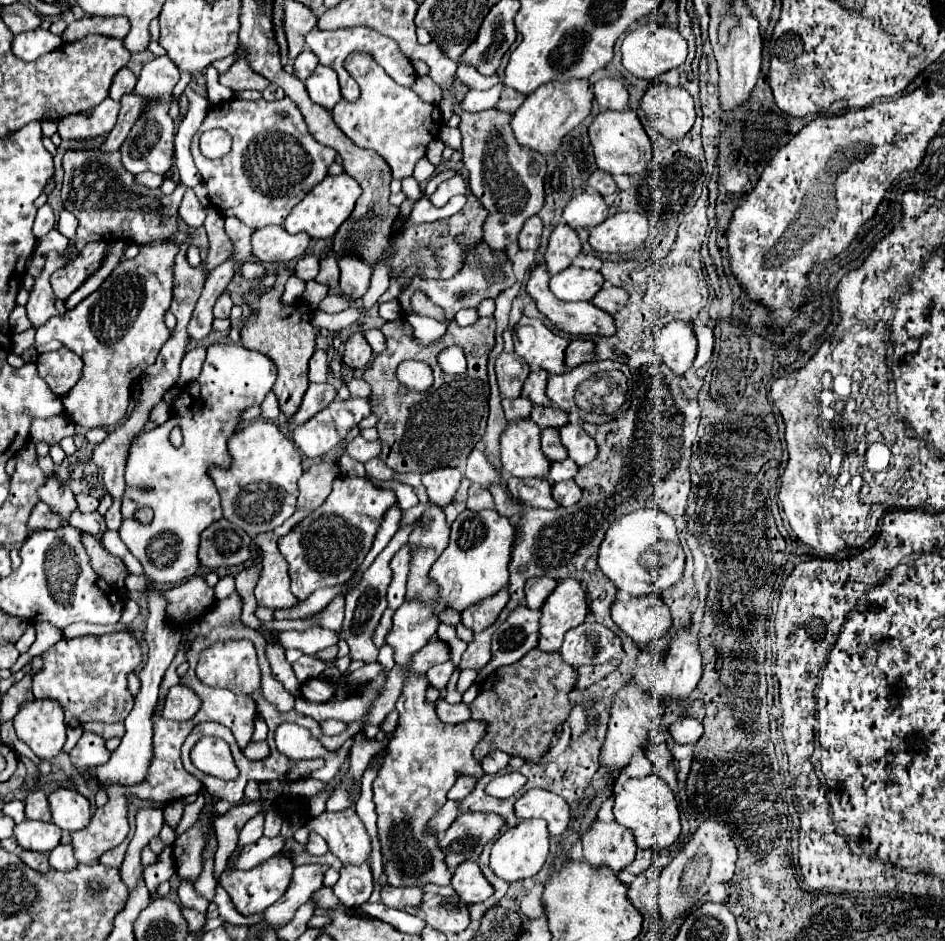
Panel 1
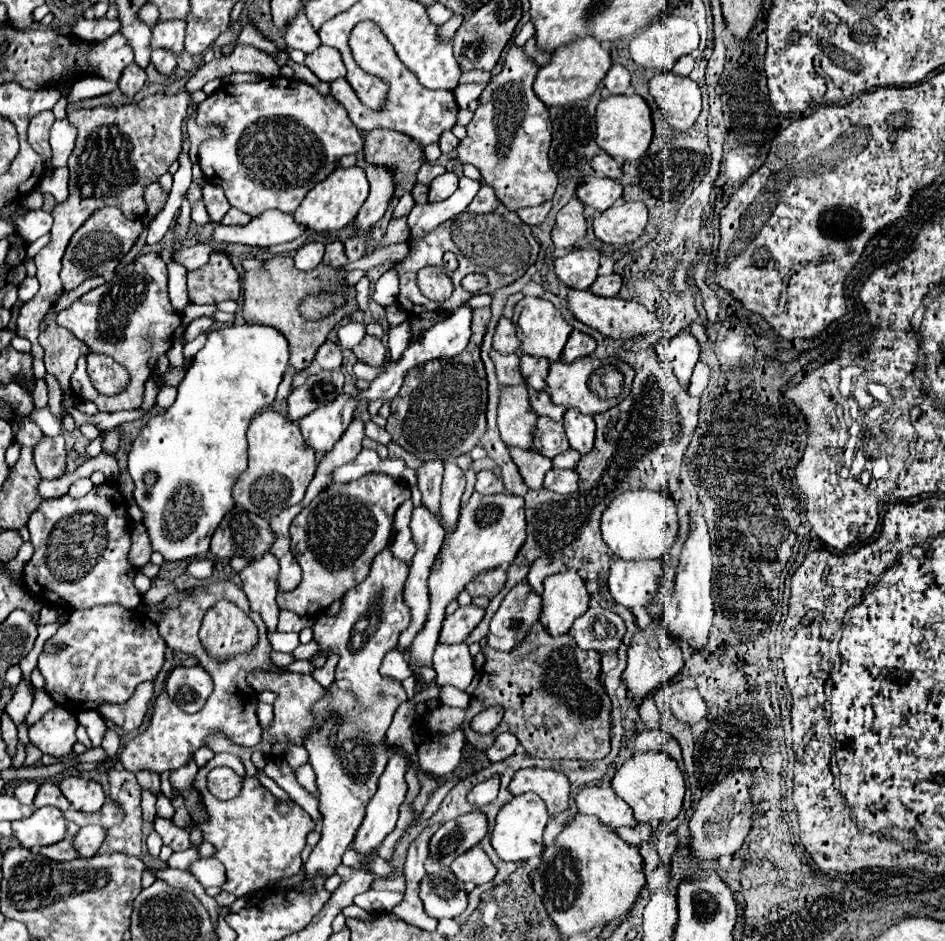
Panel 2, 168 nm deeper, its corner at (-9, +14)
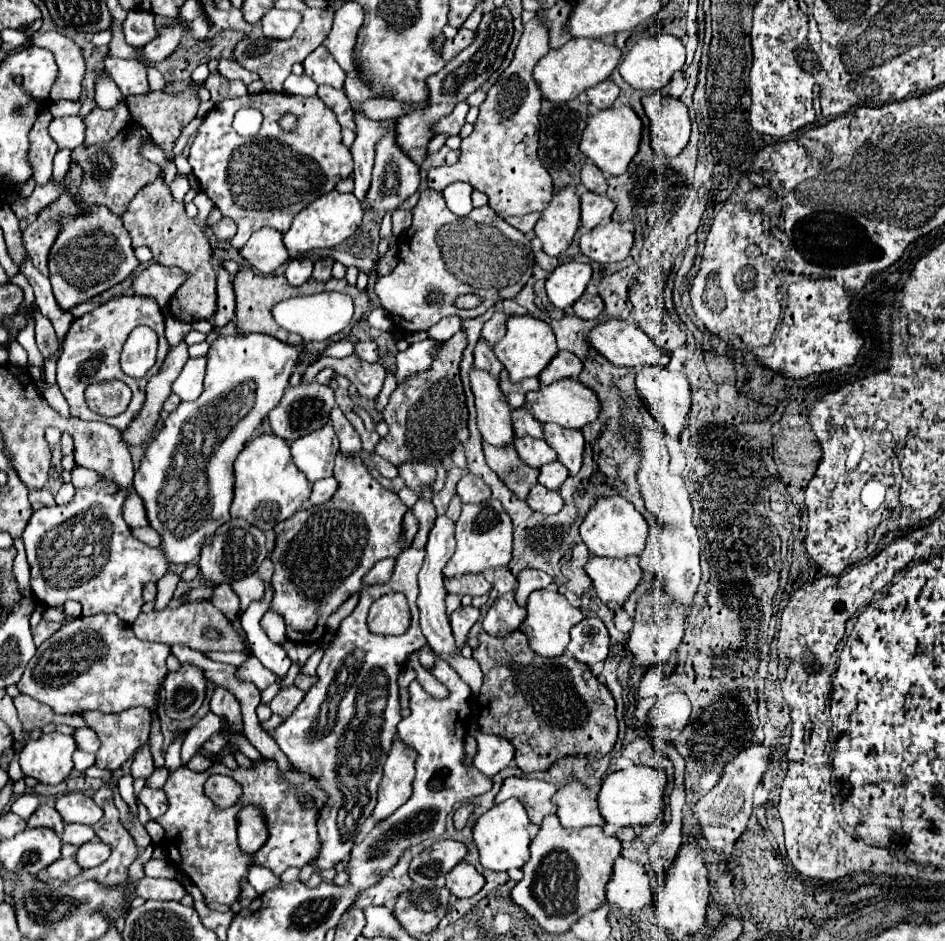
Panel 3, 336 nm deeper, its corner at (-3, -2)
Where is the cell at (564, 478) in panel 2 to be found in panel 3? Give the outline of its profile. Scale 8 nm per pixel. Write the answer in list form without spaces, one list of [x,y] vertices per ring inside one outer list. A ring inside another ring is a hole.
[[[535,484],[527,496],[527,504],[529,508],[533,508],[535,512],[541,512],[545,516],[551,516],[551,514],[557,514],[561,508],[563,508],[563,500],[559,496],[559,492],[553,492],[553,490],[547,490],[545,486],[541,484]]]

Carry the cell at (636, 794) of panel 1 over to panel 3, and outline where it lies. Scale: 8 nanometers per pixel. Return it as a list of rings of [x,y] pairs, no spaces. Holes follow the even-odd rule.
[[[629,766],[625,770],[607,774],[603,778],[601,790],[597,794],[601,816],[613,826],[639,826],[653,824],[663,816],[663,792],[665,792],[665,772],[649,768],[649,766]]]

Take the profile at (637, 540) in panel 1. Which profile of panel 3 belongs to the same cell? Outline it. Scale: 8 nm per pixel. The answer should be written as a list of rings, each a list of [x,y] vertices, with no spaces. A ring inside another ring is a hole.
[[[603,496],[597,498],[595,504],[589,508],[585,520],[579,526],[579,534],[589,552],[595,556],[607,556],[607,558],[627,558],[631,554],[639,556],[647,540],[647,522],[625,498]]]

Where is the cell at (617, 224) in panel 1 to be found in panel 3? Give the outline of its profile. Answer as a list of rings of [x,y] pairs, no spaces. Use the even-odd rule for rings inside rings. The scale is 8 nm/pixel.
[[[613,220],[585,232],[579,240],[581,252],[599,264],[625,260],[631,252],[631,246],[633,246],[633,232],[629,230],[629,226]]]

